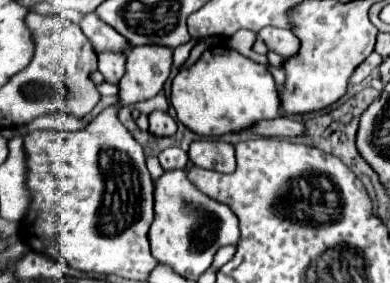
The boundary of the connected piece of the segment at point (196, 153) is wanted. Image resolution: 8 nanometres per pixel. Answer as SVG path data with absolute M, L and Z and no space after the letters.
M195 140L189 146L189 160L207 170L233 172L235 170L235 150L233 144L223 140Z

